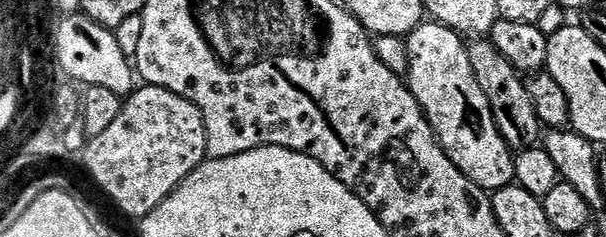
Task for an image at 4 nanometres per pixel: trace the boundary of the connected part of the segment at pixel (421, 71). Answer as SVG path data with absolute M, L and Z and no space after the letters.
M424 21L406 36L409 69L405 82L421 105L445 153L482 191L494 193L515 183L515 155L501 137L493 109L473 77L464 36L443 23Z

